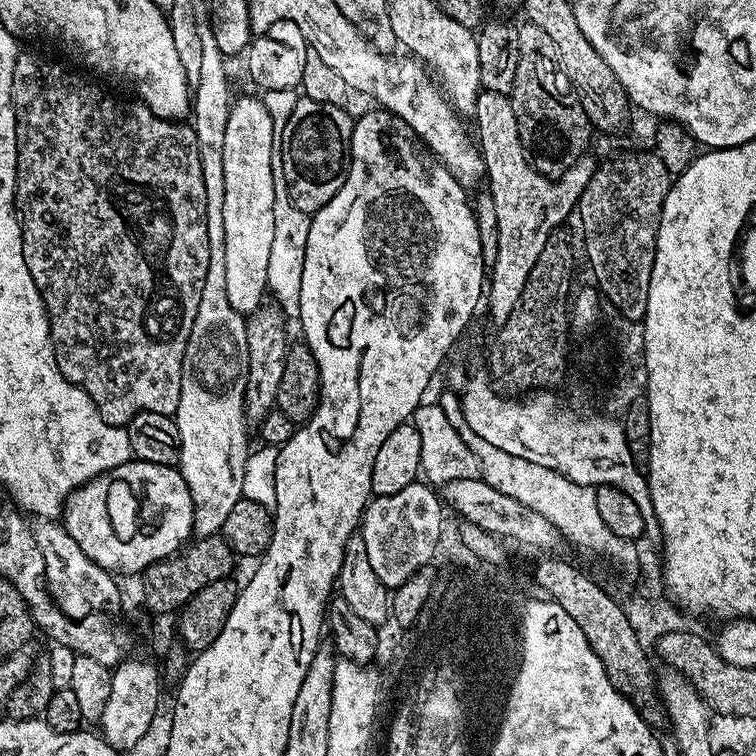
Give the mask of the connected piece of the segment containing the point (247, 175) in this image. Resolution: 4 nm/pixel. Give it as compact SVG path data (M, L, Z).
M244 96L235 101L226 122L226 142L222 146L224 201L224 265L226 298L242 314L253 312L268 292L266 266L270 266L270 246L274 239L274 174L272 158L278 148L278 130L263 99Z

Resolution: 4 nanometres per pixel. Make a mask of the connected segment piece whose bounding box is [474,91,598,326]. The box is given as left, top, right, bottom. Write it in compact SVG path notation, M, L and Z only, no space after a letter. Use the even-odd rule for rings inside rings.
M481 91L476 103L475 120L475 135L484 158L488 184L486 192L494 202L498 226L498 254L490 266L490 279L486 284L486 308L488 304L488 316L493 320L493 325L499 326L508 321L514 306L518 306L526 278L530 278L530 270L534 270L534 262L538 262L538 254L542 254L546 238L550 238L552 231L565 223L560 204L564 204L568 212L577 211L580 195L596 173L598 164L591 160L591 155L585 154L578 163L570 166L570 170L555 178L543 176L534 170L518 134L518 118L514 118L514 106L505 93Z

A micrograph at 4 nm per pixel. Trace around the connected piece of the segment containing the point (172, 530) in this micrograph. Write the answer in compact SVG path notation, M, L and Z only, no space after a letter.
M135 458L74 489L65 500L62 513L62 526L68 536L82 546L82 554L113 574L140 574L157 560L177 555L193 535L193 522L194 502L190 498L190 486L186 486L186 478L182 478L179 467Z

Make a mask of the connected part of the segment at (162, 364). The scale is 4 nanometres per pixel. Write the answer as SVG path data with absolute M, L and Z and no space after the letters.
M21 51L16 58L14 66L14 82L12 83L12 103L16 109L16 211L20 217L20 233L22 234L22 254L26 258L26 266L36 283L36 291L44 299L44 309L48 312L48 332L52 335L52 349L56 355L58 366L62 374L76 384L86 394L90 394L96 408L102 414L107 424L117 426L127 425L136 414L144 411L153 411L175 417L180 397L180 383L182 382L182 354L186 354L186 338L190 338L190 326L194 326L194 314L198 314L198 302L202 298L202 286L206 282L206 270L210 262L210 246L208 245L208 227L206 226L206 182L202 182L202 162L196 141L196 130L188 122L173 122L156 116L143 102L127 104L124 100L115 100L108 92L103 92L96 84L91 84L84 76L47 60L44 56L35 56L32 52Z

